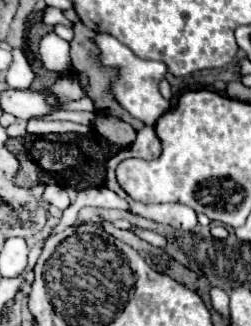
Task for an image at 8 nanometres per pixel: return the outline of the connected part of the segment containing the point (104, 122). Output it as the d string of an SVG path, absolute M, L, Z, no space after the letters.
M97 116L93 130L99 136L103 136L107 142L117 146L131 146L137 138L137 132L133 130L133 126L115 116Z

